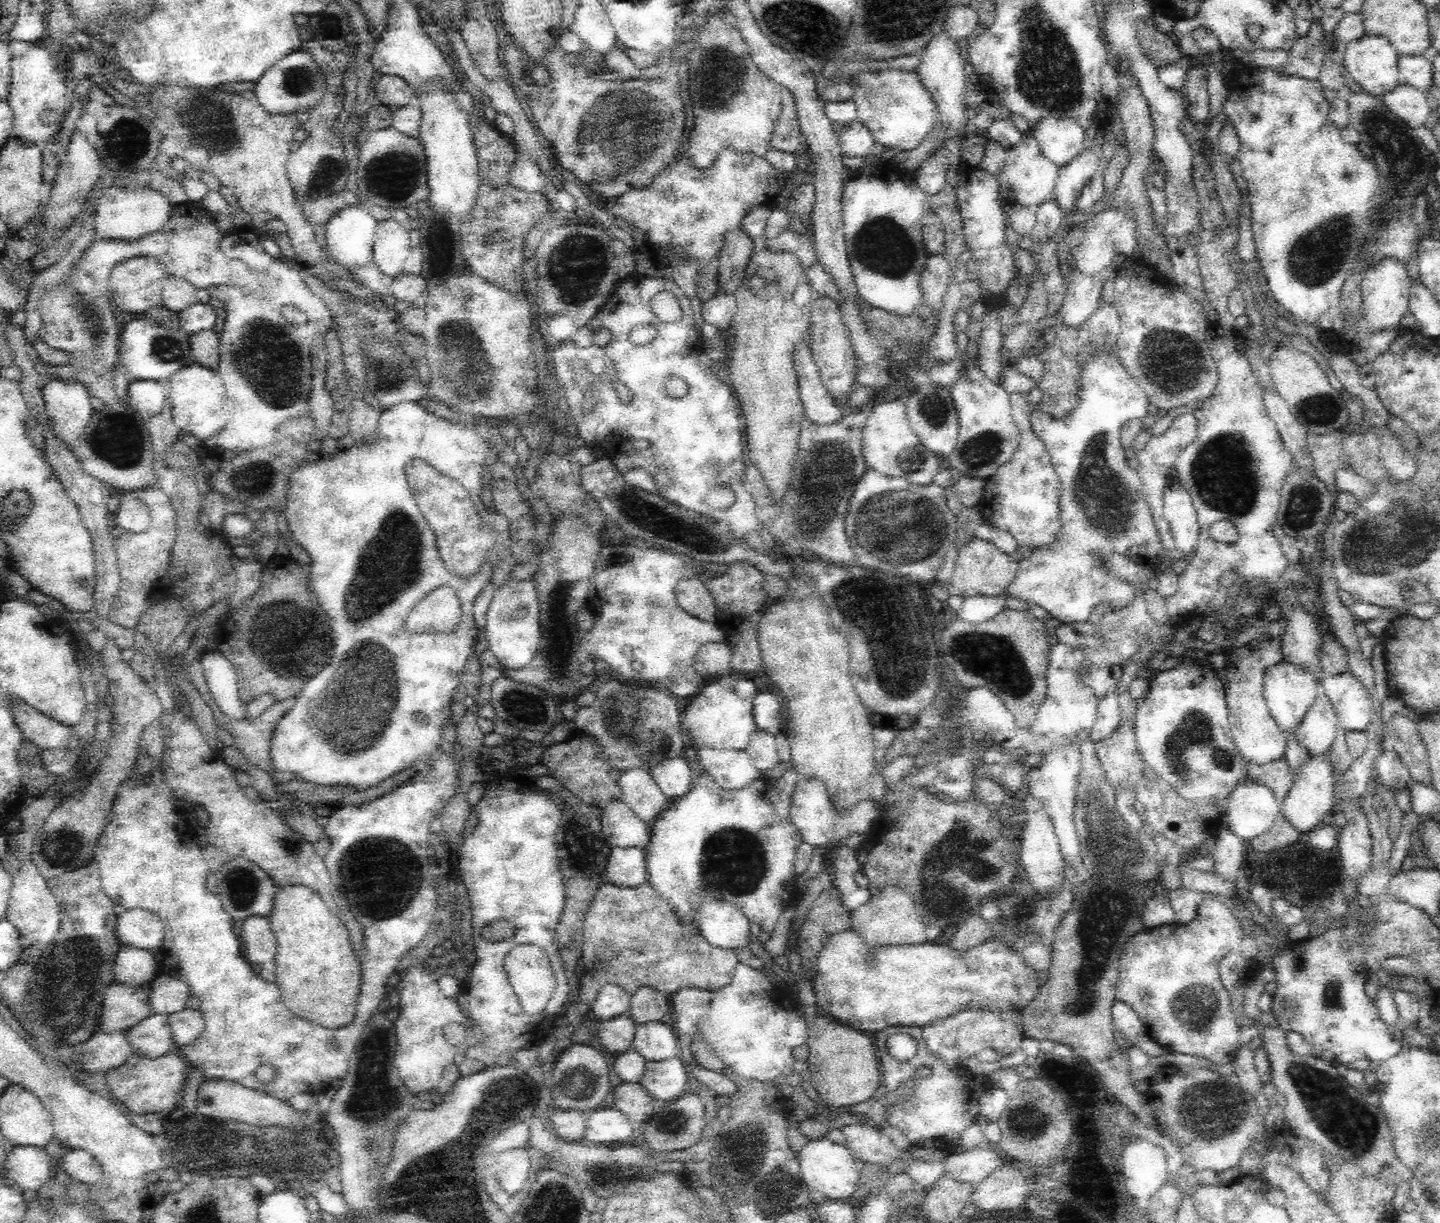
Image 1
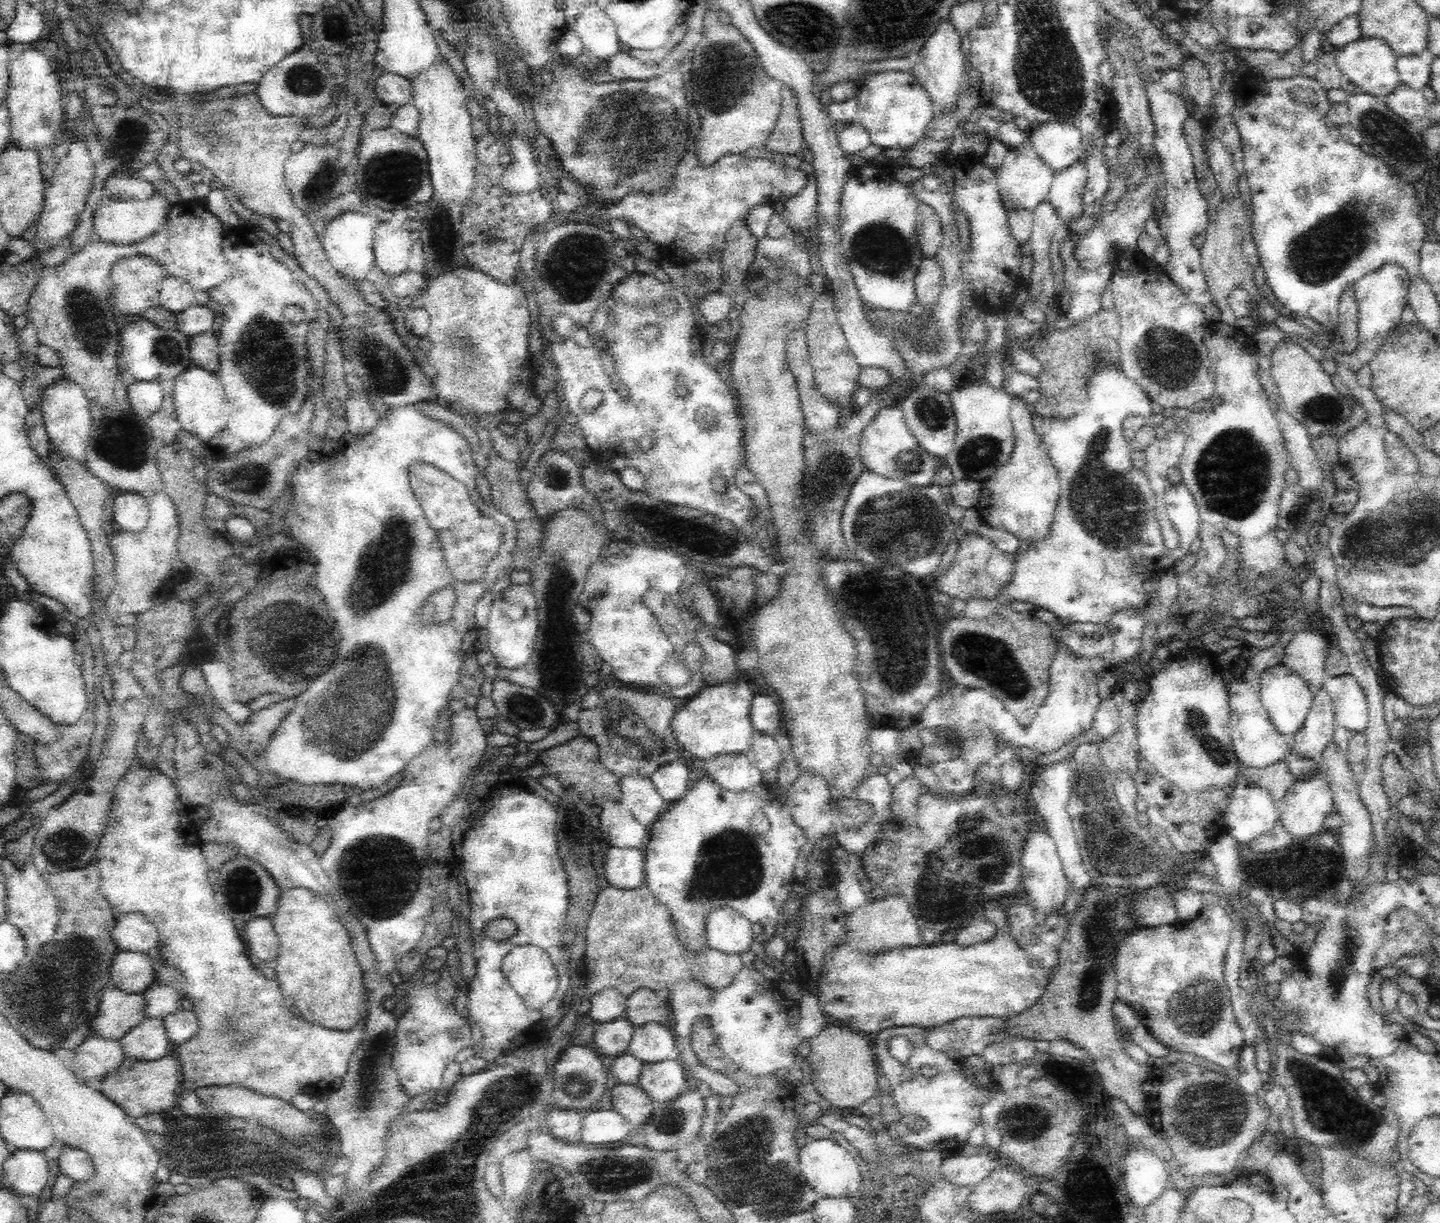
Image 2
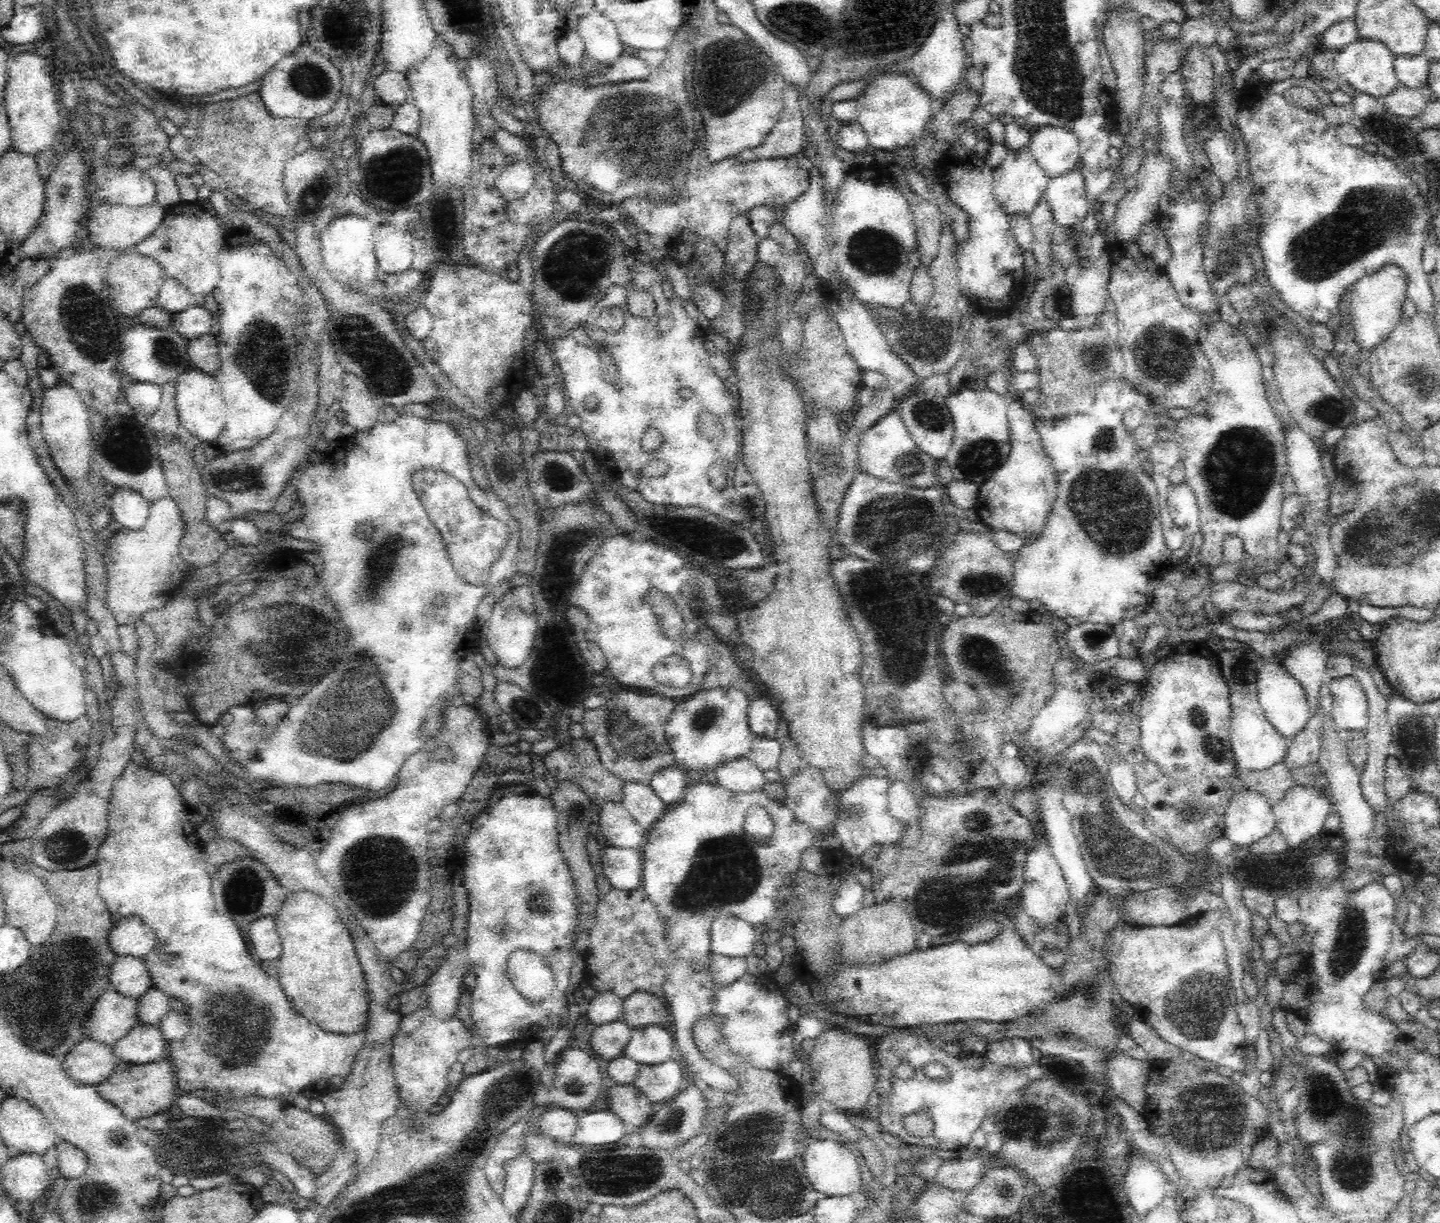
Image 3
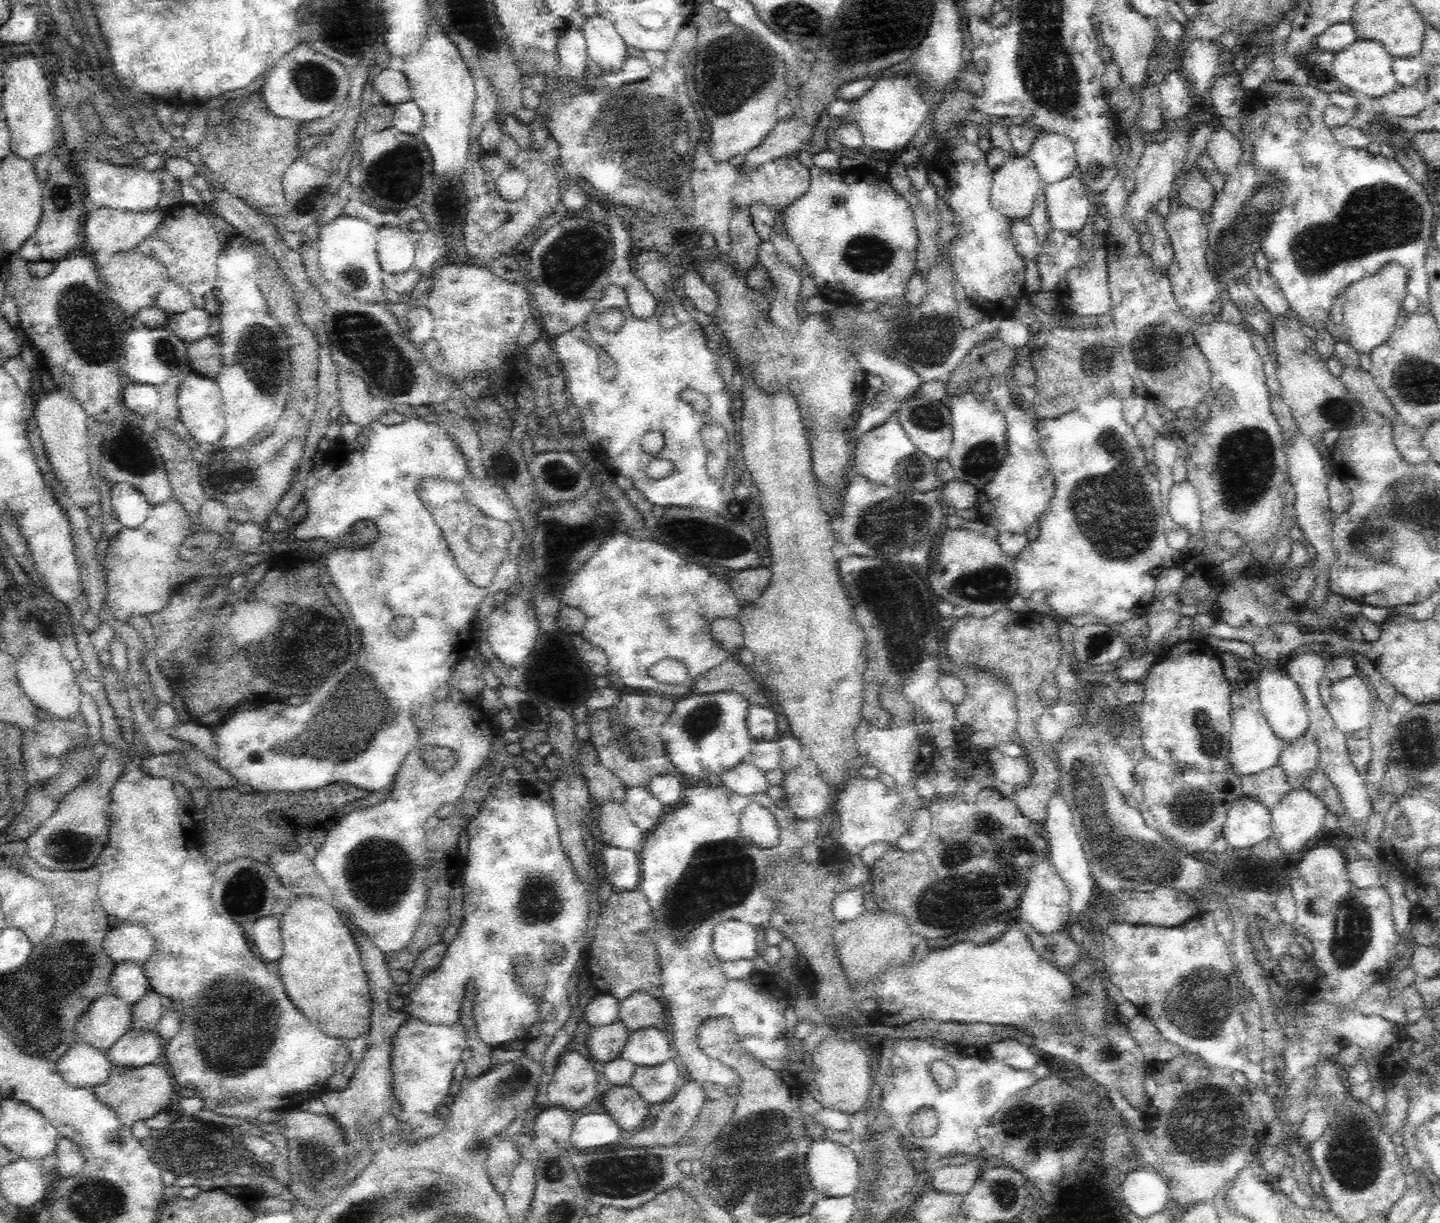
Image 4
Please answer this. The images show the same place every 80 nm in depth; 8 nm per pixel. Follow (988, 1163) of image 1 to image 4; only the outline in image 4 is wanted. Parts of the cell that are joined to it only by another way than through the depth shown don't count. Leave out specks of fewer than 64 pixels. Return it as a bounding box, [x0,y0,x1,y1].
[929,1162,980,1195]

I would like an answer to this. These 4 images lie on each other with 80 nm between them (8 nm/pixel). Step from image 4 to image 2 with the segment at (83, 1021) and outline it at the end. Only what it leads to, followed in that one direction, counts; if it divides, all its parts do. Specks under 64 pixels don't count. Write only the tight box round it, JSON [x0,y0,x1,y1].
[92,985,146,1040]

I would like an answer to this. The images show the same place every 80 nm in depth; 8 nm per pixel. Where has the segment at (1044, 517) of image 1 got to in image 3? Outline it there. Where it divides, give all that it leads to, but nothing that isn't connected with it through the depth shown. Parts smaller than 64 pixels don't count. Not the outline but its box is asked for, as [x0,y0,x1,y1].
[974,396,1057,537]

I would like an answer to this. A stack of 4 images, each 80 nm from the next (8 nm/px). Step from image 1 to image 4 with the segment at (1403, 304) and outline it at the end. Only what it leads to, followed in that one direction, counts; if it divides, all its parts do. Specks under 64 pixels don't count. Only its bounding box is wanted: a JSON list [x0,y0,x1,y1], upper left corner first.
[1326,262,1407,354]

